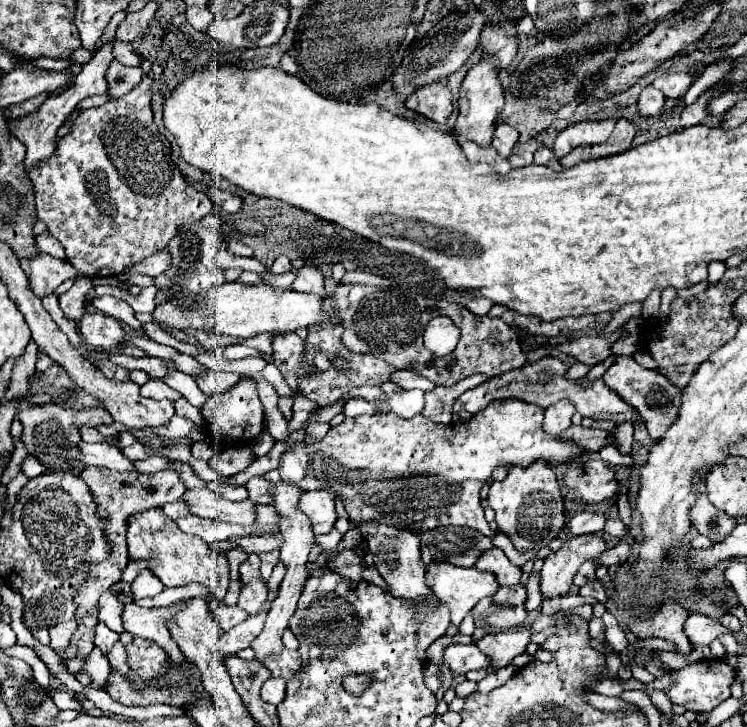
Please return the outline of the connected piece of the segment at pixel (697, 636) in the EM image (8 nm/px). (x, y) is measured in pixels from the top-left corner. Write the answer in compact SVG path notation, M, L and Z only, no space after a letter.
M692 613L684 623L684 633L688 635L688 639L692 643L710 645L718 635L730 633L730 631L722 623L718 623L716 619L708 617L704 613Z

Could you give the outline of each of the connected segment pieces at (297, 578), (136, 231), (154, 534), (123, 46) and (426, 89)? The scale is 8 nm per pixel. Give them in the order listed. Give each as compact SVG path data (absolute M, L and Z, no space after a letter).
M276 481L276 483L270 483L270 495L272 495L272 507L276 509L280 521L280 533L284 537L284 547L280 549L280 563L286 565L286 575L280 583L280 591L278 591L278 597L274 599L272 603L272 609L268 611L268 617L266 617L266 623L264 623L264 629L262 633L252 641L252 647L256 651L256 659L262 661L262 657L266 653L278 653L284 645L282 645L282 633L284 629L288 627L288 619L292 617L294 609L296 609L296 603L298 603L298 597L304 589L304 583L308 579L308 571L306 571L306 563L308 563L308 555L312 551L312 543L314 543L314 533L310 533L310 519L298 509L298 501L300 501L300 495L302 491L298 489L298 485L290 485L288 481Z
M146 73L142 83L128 95L82 111L70 133L58 143L54 155L30 171L38 219L44 221L48 233L62 243L68 263L90 279L114 277L132 269L146 257L162 251L174 237L178 225L200 219L212 211L212 201L190 187L170 159L170 143L158 131L150 109L152 83L154 75Z
M162 507L148 509L146 513L138 513L138 517L130 517L128 521L128 553L130 559L152 557L152 573L168 587L188 585L192 581L206 583L210 587L210 597L224 599L230 575L228 575L228 559L226 553L214 553L210 543L200 537L182 533L174 519L166 517Z
M114 41L114 57L116 57L120 63L128 65L128 67L136 67L136 65L140 65L140 57L134 53L132 45L128 45L128 43Z
M434 81L434 85L424 85L418 93L410 95L406 107L444 125L452 113L452 91L446 81Z

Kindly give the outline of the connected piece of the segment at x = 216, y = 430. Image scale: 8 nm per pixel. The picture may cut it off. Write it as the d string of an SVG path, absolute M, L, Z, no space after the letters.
M240 379L234 387L230 387L226 393L220 395L212 395L206 403L206 407L202 409L202 415L210 421L208 426L209 434L212 437L220 435L247 435L247 438L234 439L234 441L249 440L252 435L260 435L264 429L264 409L262 409L262 401L258 397L256 391L256 381L254 379Z

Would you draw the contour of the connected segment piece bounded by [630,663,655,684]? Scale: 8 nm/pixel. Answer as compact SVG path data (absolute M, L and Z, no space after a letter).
M632 663L630 667L633 677L638 681L649 684L655 680L655 677L650 674L644 667L636 665L635 663Z

